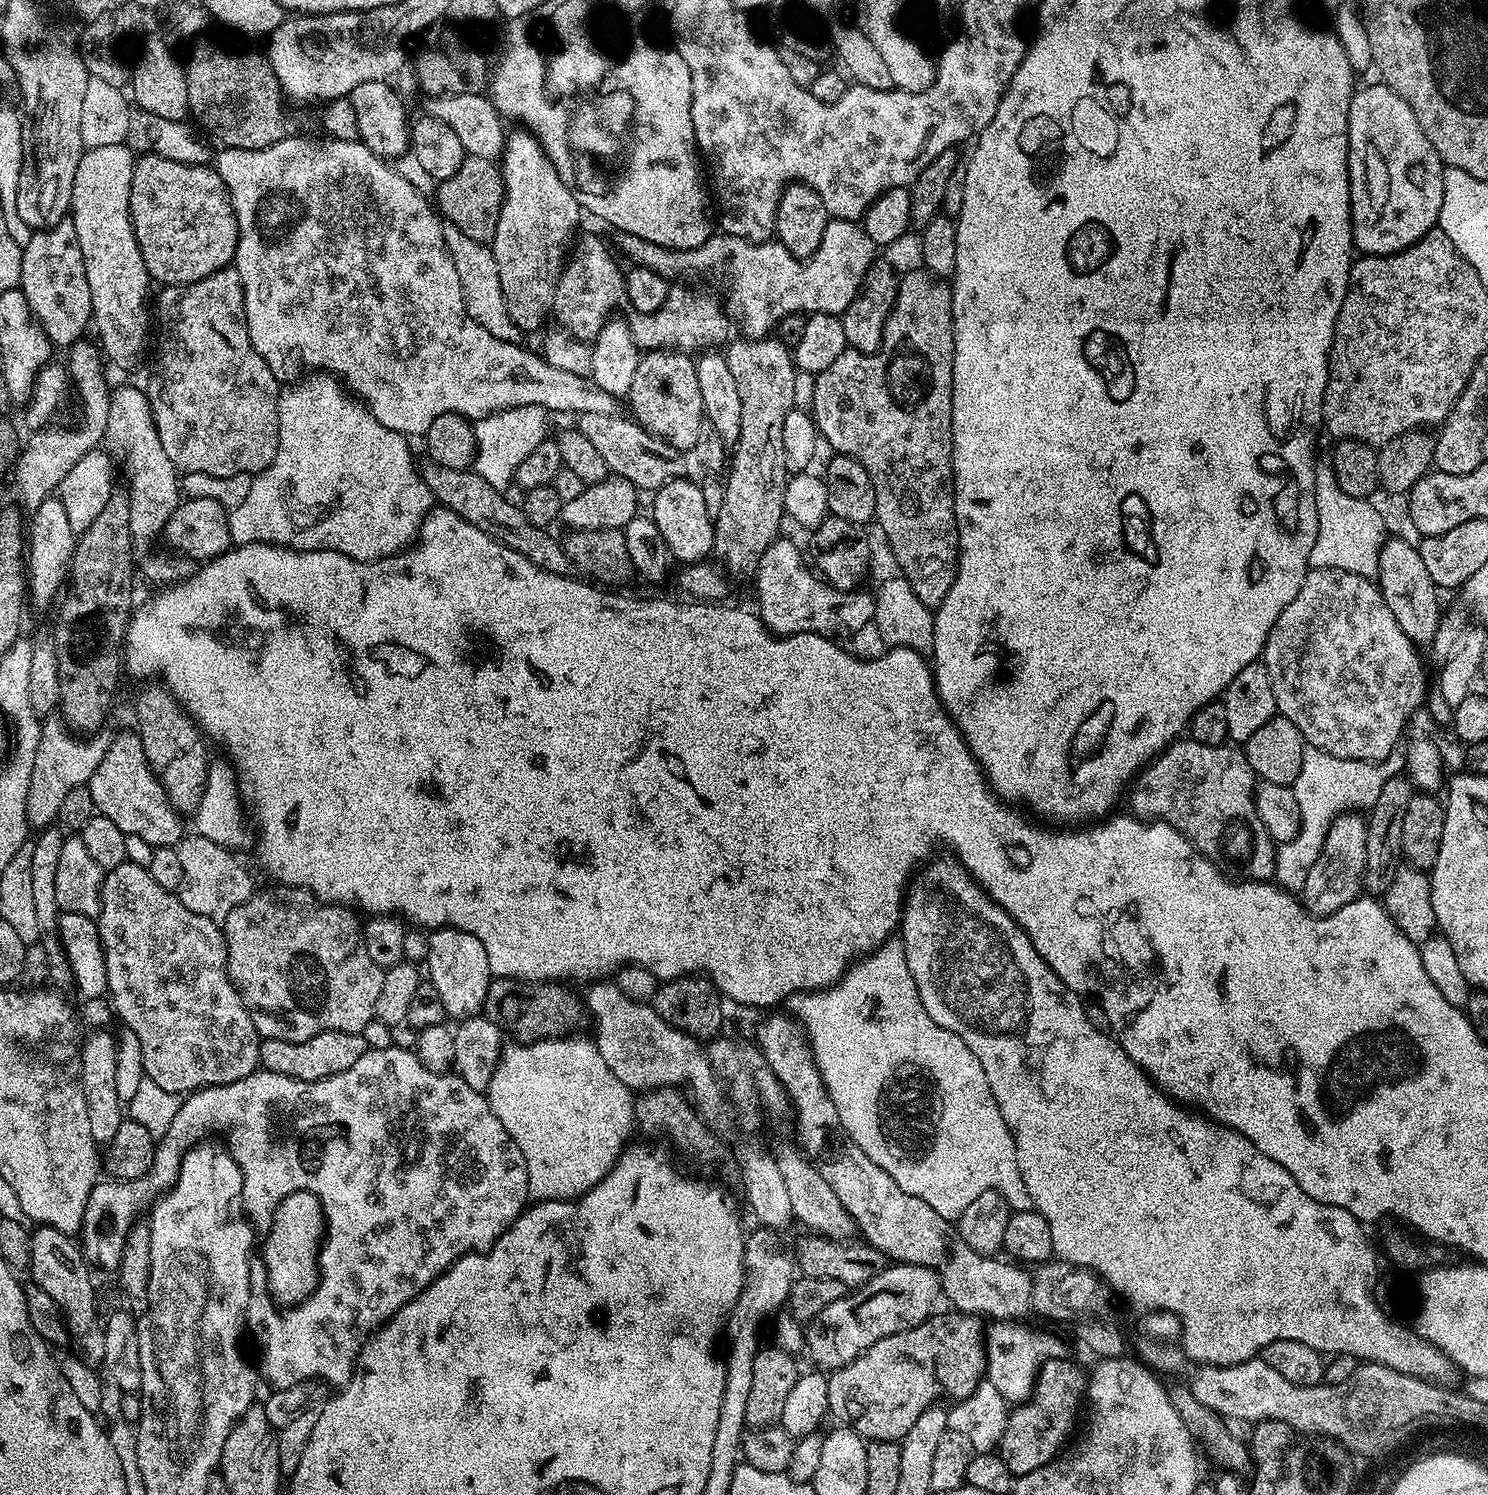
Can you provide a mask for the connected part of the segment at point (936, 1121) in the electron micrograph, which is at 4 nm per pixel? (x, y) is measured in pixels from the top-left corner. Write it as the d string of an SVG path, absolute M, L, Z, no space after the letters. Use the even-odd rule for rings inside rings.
M889 938L879 948L872 949L870 954L857 959L832 987L795 992L793 996L788 997L786 1007L808 1037L816 1065L822 1074L826 1090L834 1102L834 1110L838 1110L838 1118L840 1125L844 1127L844 1132L852 1137L858 1146L865 1148L868 1157L878 1162L878 1166L882 1166L882 1170L886 1170L886 1174L890 1174L890 1178L894 1178L894 1182L898 1182L898 1186L902 1186L906 1194L914 1194L914 1198L922 1198L922 1202L927 1202L932 1209L938 1210L942 1218L953 1222L959 1221L962 1210L966 1210L966 1206L970 1206L970 1202L974 1202L974 1198L978 1198L982 1190L991 1188L1001 1192L1008 1199L1008 1205L1017 1212L1032 1207L1026 1182L1022 1182L1022 1170L1018 1170L1016 1143L1012 1131L1008 1129L998 1110L998 1102L994 1102L994 1094L990 1094L990 1082L986 1082L986 1074L982 1074L982 1066L978 1058L974 1058L970 1046L966 1046L966 1042L962 1042L958 1034L938 1026L938 1022L934 1022L934 1018L926 1014L926 1006L922 1006L918 986L914 986L914 978L910 974L910 966L906 966L904 944L899 938Z

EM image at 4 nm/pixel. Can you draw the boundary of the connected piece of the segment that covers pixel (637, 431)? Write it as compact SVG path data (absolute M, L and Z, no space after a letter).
M582 414L578 417L578 430L602 454L609 473L623 477L644 492L655 492L670 479L679 479L687 472L685 456L676 449L646 431L638 422L628 416L607 416L606 414Z

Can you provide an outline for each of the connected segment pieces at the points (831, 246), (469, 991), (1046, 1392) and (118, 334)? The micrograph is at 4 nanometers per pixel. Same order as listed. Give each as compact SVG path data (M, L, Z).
M829 219L822 234L822 246L813 256L802 261L792 256L779 242L753 242L737 236L714 234L702 246L682 250L663 248L637 236L621 235L620 248L633 265L649 268L669 278L692 276L695 272L712 272L732 264L732 293L726 300L726 312L740 323L745 337L762 338L771 333L786 314L802 312L840 316L858 294L866 270L877 259L878 245L854 220Z
M451 926L437 927L429 935L426 976L432 981L434 990L438 990L442 1006L446 1006L448 1015L452 1018L477 1015L483 1009L486 990L494 978L490 970L490 958L486 958L486 949L482 942L478 942L472 932Z
M1060 1359L1044 1361L1036 1376L1031 1396L1009 1411L1008 1425L1000 1439L998 1455L1006 1462L1006 1466L1010 1466L1017 1478L1046 1466L1061 1455L1062 1449L1069 1443L1068 1435L1076 1428L1080 1412L1082 1416L1082 1405L1088 1391L1088 1376L1074 1361Z
M114 143L107 146L98 146L85 149L83 155L79 158L78 168L75 170L74 185L71 186L71 206L69 208L69 215L74 222L75 233L78 236L79 246L82 249L83 261L86 267L86 278L90 285L92 324L94 330L96 328L98 332L99 339L97 338L97 341L103 355L107 358L107 361L110 364L112 362L116 367L122 370L130 370L141 362L144 356L144 350L146 348L146 340L148 338L149 341L150 338L150 332L148 336L148 316L150 320L150 296L148 300L148 294L150 292L150 286L152 287L152 279L146 270L146 264L142 260L141 250L138 248L137 239L134 238L132 219L129 218L130 184L133 182L133 166L135 161L135 153L127 143Z

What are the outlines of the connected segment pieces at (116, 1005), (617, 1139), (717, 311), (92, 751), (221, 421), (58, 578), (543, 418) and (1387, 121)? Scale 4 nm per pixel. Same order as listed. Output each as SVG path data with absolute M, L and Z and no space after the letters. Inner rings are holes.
M126 862L122 866L107 869L104 885L100 888L100 941L104 946L106 958L106 978L108 979L108 992L113 1013L120 1018L120 1024L129 1028L138 1036L142 1046L142 1062L144 1075L152 1079L162 1090L177 1094L191 1094L199 1092L202 1088L213 1088L219 1084L238 1082L238 1078L246 1078L250 1073L260 1068L260 1031L254 1026L238 990L228 977L228 943L224 940L221 925L215 920L194 914L194 910L186 910L182 906L176 892L167 892L154 878L150 878L147 868Z
M565 1034L550 1040L533 1040L531 1042L512 1042L500 1053L500 1061L494 1070L494 1078L490 1078L487 1093L494 1114L498 1114L498 1122L506 1126L506 1134L518 1142L518 1150L522 1150L522 1158L526 1158L528 1171L528 1194L533 1201L541 1200L575 1200L590 1191L616 1165L616 1159L629 1143L628 1135L634 1132L634 1092L626 1087L614 1074L610 1074L610 1066L602 1062L602 1054L598 1054L595 1043L591 1039L583 1040L580 1034Z
M669 287L666 302L662 302L658 310L650 314L632 312L627 321L636 347L641 350L675 350L696 354L711 349L713 345L723 345L729 339L730 320L721 301L719 304L708 292L691 292L688 288Z
M48 718L41 723L38 754L34 754L30 790L26 794L26 814L33 829L43 830L57 823L56 815L66 794L70 794L74 786L88 783L94 770L98 770L98 762L102 762L102 754L106 754L108 742L109 737L104 734L92 734L87 739L73 734L60 718Z
M235 266L220 268L214 274L202 278L193 284L169 284L159 289L160 297L154 300L154 316L160 319L160 333L155 333L156 361L152 364L152 373L146 383L146 395L148 406L152 411L152 421L158 432L158 439L162 442L162 450L166 450L166 458L174 462L174 466L181 473L197 472L198 474L214 474L215 476L229 476L230 474L242 474L243 472L255 474L261 472L270 462L274 462L274 454L278 450L278 410L276 403L282 391L281 381L270 370L266 358L254 350L250 342L250 334L246 326L246 310L244 309L244 291L242 290L242 278Z
M50 494L26 520L26 592L30 604L36 608L48 608L57 599L60 586L69 579L72 555L76 549L78 533L70 526L66 509L59 495Z
M527 404L524 407L507 408L494 416L487 416L475 421L476 429L476 459L474 470L490 486L504 490L507 484L511 485L516 479L516 467L526 454L530 454L549 435L549 413L536 404Z
M1383 82L1357 87L1348 111L1348 181L1352 243L1365 256L1401 252L1437 227L1445 163L1422 134L1414 110Z

